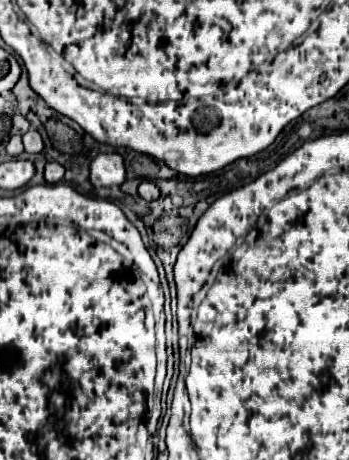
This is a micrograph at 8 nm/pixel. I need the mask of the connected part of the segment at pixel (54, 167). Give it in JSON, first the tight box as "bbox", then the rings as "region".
{"bbox":[44,163,64,183],"region":[[[46,163],[44,179],[48,183],[60,183],[64,179],[64,167],[60,163]]]}

